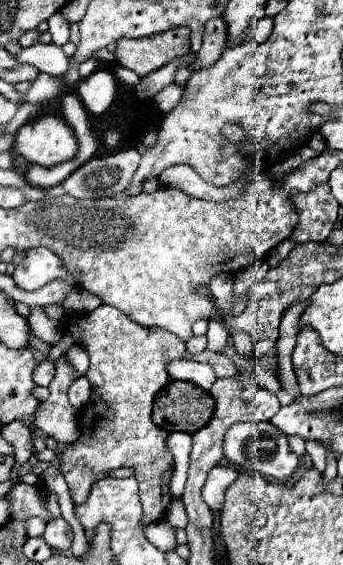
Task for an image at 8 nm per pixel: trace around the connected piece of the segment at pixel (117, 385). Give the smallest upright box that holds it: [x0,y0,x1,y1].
[59,305,239,525]

